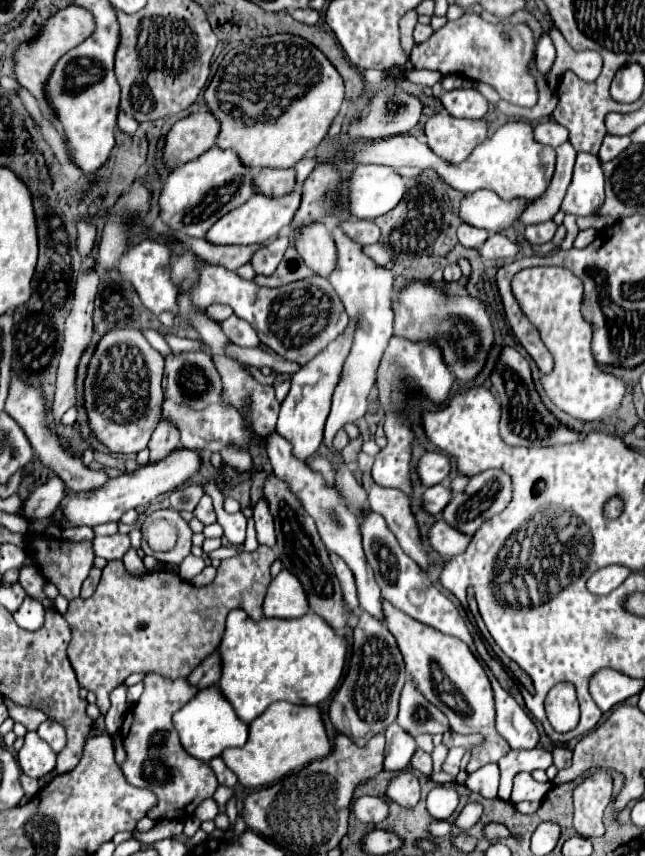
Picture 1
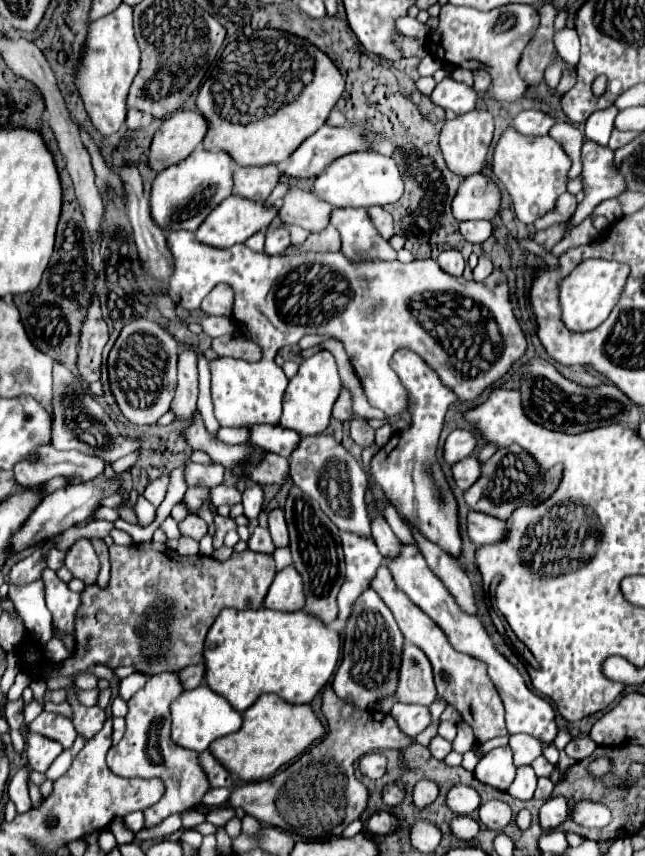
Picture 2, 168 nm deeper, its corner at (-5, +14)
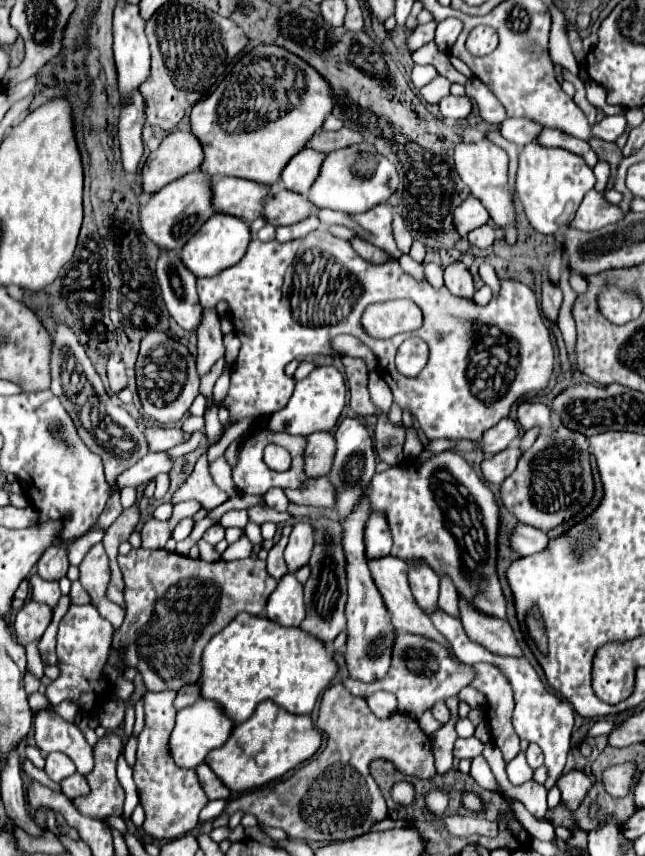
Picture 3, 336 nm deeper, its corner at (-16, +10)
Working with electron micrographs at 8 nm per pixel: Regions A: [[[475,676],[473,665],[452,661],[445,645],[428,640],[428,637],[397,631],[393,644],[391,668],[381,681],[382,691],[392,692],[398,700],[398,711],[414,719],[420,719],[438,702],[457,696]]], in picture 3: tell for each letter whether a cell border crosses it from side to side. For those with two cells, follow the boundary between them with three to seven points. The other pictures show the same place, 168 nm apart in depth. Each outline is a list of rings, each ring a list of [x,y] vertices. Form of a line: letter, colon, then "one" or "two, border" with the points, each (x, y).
A: one

